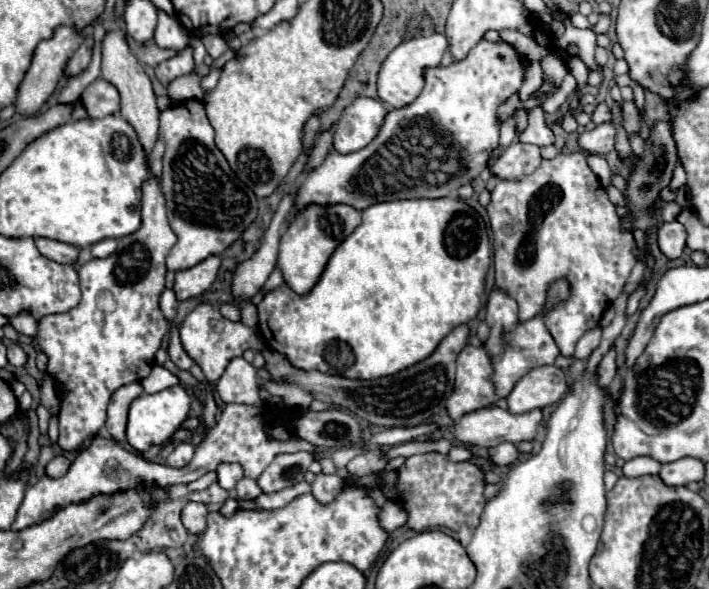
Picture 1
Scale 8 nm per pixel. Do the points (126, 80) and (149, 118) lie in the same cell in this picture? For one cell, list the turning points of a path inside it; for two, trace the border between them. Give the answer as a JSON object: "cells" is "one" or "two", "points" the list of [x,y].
{"cells":"one","points":[[127,81]]}

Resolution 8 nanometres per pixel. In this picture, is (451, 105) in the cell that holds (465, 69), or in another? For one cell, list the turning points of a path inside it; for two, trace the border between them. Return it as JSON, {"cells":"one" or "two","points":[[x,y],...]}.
{"cells":"one","points":[[458,87]]}

